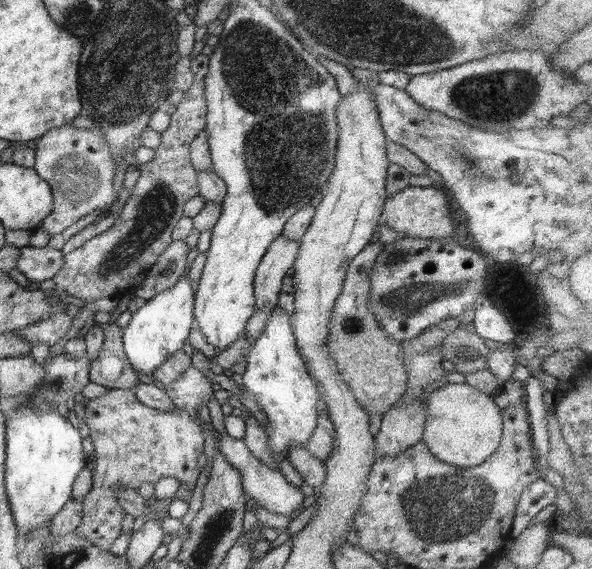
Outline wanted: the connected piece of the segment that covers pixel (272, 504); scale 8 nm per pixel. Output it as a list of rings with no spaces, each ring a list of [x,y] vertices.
[[[224,432],[221,433],[219,438],[215,439],[215,449],[226,458],[230,465],[233,465],[242,472],[243,490],[248,497],[254,498],[258,505],[272,513],[286,515],[291,520],[296,518],[298,515],[295,515],[295,513],[298,510],[304,511],[301,505],[305,498],[300,488],[286,481],[282,472],[272,467],[269,468],[266,464],[260,462],[244,443],[244,439],[234,439],[234,437]]]

